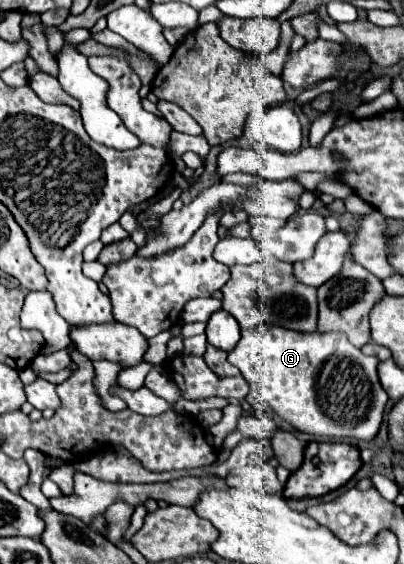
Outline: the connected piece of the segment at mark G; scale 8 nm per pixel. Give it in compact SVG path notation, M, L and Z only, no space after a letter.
M258 325L254 329L242 329L242 339L238 347L228 353L228 361L240 369L250 387L258 389L260 401L270 405L276 415L298 431L328 437L358 437L366 441L372 441L378 433L388 403L388 395L376 375L378 359L366 357L344 333L300 333L278 325Z

